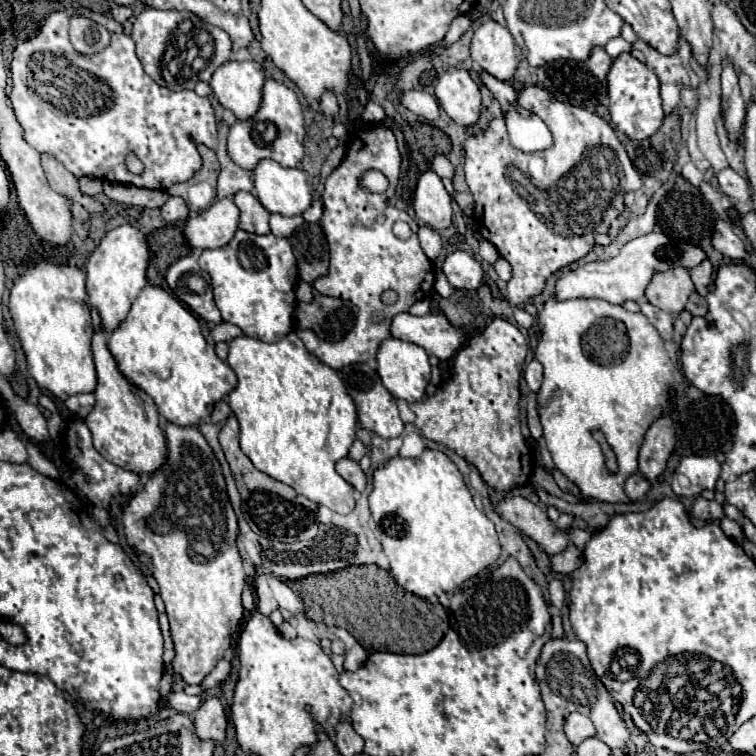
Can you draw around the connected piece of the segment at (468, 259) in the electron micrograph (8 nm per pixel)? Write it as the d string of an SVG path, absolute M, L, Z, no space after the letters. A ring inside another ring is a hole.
M453 252L451 256L445 258L443 268L441 268L453 288L467 288L467 290L477 290L483 284L483 268L481 264L467 252Z

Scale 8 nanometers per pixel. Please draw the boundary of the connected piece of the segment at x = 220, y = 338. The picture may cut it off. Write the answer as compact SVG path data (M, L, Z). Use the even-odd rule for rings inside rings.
M221 322L221 324L215 324L211 328L211 336L213 336L215 342L229 342L229 340L241 336L241 334L243 332L235 324L229 324L229 322Z

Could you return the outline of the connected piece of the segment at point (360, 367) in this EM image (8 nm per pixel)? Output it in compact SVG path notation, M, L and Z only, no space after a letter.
M351 364L341 370L343 384L353 398L357 410L359 410L359 426L369 430L371 434L377 434L381 438L397 438L403 432L403 422L399 418L399 410L395 404L395 398L389 394L389 390L381 384L377 372L367 364Z

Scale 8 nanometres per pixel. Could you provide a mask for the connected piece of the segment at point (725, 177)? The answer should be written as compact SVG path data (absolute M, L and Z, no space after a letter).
M725 168L717 174L717 184L719 188L735 202L735 204L745 204L751 200L751 188L745 178L741 178L735 170Z

